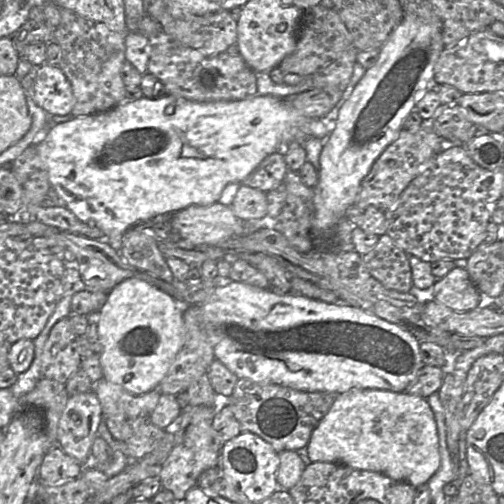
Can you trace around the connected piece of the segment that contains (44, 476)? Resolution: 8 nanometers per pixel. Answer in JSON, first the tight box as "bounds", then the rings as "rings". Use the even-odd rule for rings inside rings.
{"bounds":[38,446,82,485],"rings":[[[53,446],[44,456],[38,477],[45,485],[59,485],[74,480],[82,472],[82,465],[67,455],[59,446]]]}

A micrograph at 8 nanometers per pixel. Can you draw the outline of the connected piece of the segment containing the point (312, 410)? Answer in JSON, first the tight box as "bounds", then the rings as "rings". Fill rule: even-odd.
{"bounds":[229,378,336,453],"rings":[[[240,378],[229,396],[241,431],[252,432],[269,442],[277,453],[298,451],[309,443],[313,430],[328,413],[336,396],[330,392],[305,392],[273,383],[256,383]]]}

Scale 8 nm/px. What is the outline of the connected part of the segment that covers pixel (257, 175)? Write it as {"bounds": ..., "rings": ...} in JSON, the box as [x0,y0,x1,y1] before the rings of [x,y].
{"bounds":[241,150,287,193],"rings":[[[278,150],[265,157],[241,184],[267,193],[283,182],[287,171],[283,151]]]}

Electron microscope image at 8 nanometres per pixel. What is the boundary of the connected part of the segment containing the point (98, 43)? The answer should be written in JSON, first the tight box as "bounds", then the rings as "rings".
{"bounds":[54,8,126,116],"rings":[[[60,8],[61,20],[54,39],[62,49],[59,68],[71,83],[74,106],[72,116],[106,112],[126,100],[121,69],[126,61],[124,35],[110,30],[104,23],[88,20],[71,10]]]}

